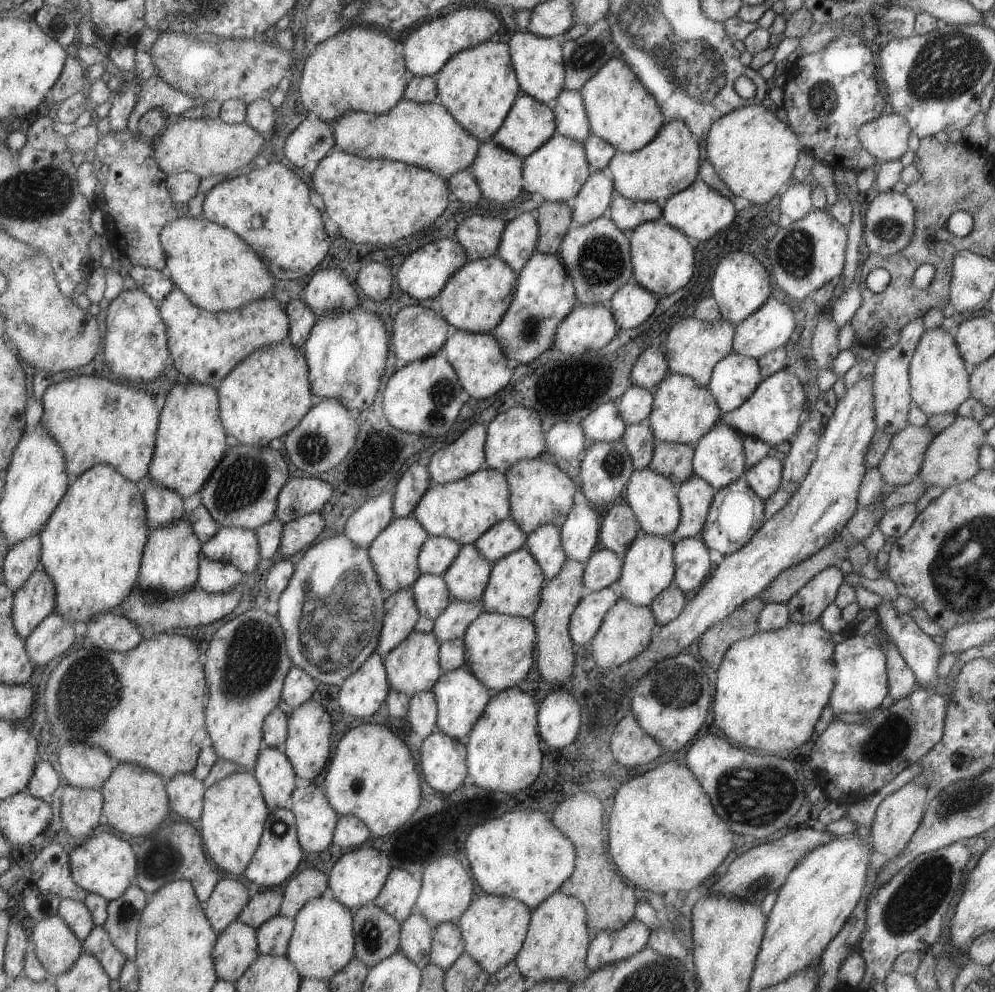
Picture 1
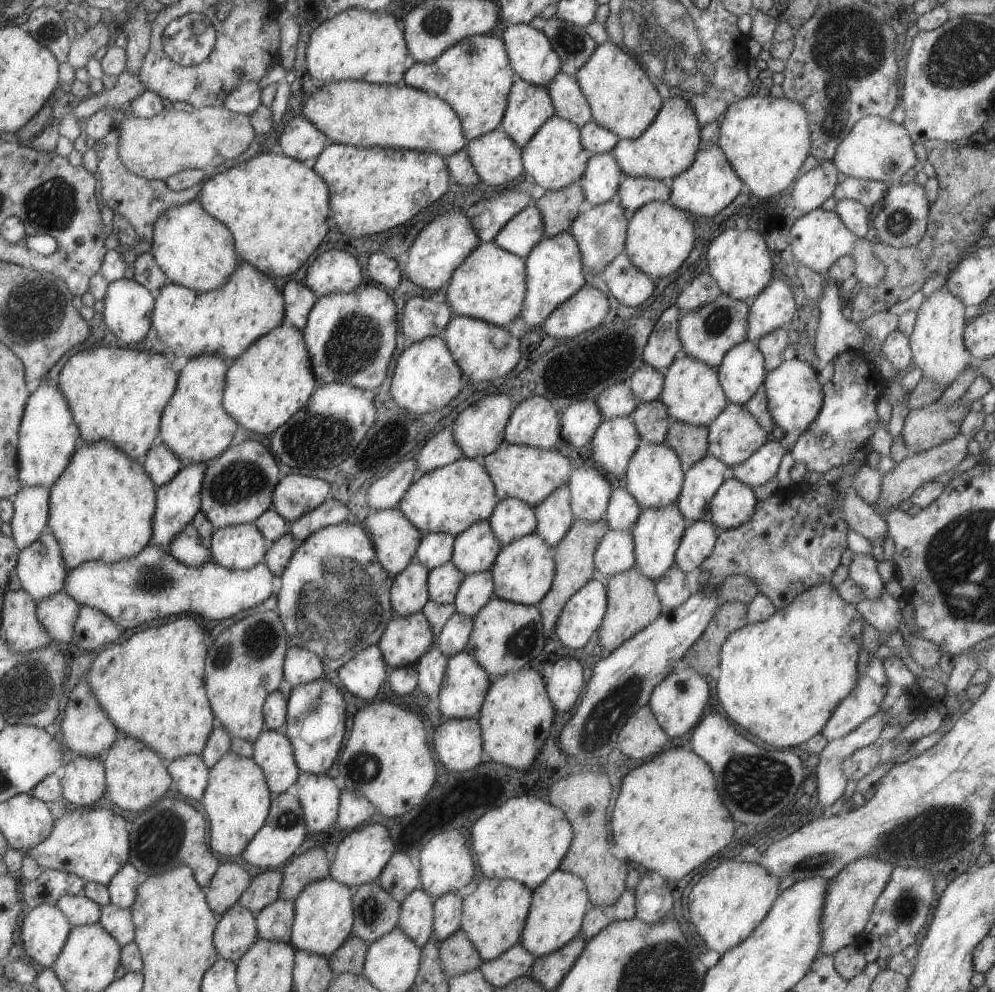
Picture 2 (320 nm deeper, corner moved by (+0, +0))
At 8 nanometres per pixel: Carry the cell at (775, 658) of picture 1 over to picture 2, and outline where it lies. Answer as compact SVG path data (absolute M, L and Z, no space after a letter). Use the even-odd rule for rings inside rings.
M822 582L809 588L806 588L800 595L797 595L785 608L775 609L775 612L765 620L756 623L745 623L745 626L730 632L727 638L721 645L718 656L719 677L715 684L717 698L721 708L727 714L727 718L747 730L751 736L756 736L759 740L773 746L776 749L796 750L796 748L811 738L815 733L819 733L826 723L826 720L831 716L834 708L843 700L849 691L855 686L858 679L857 673L857 654L859 648L862 648L861 636L862 628L864 627L864 618L861 613L851 603L845 602L836 591L836 588L829 582Z

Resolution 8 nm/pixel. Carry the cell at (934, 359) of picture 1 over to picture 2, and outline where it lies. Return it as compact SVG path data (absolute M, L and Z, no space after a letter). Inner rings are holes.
M945 285L924 297L916 310L912 333L908 336L912 361L921 370L923 377L947 386L966 366L977 366L979 361L973 364L975 358L963 342L966 323L965 305Z

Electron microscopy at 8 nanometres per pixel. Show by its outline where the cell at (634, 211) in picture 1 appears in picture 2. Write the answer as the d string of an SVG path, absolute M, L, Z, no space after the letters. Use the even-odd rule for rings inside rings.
M644 176L623 178L617 190L616 200L628 215L646 202L667 202L670 198L670 190L661 180Z

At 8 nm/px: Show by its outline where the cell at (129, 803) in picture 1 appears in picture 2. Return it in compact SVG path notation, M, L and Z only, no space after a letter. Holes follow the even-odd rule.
M120 733L113 744L100 756L104 766L104 793L121 810L139 812L159 800L172 787L164 758L143 741Z

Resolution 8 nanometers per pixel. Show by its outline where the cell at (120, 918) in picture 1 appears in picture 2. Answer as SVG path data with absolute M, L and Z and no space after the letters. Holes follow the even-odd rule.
M125 863L106 884L110 902L121 908L129 908L134 901L137 885L145 877L131 863Z

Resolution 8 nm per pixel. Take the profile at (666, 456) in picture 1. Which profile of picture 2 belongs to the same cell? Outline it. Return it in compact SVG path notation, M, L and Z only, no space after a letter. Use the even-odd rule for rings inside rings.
M671 420L663 443L675 451L685 470L707 455L707 441L706 427Z

